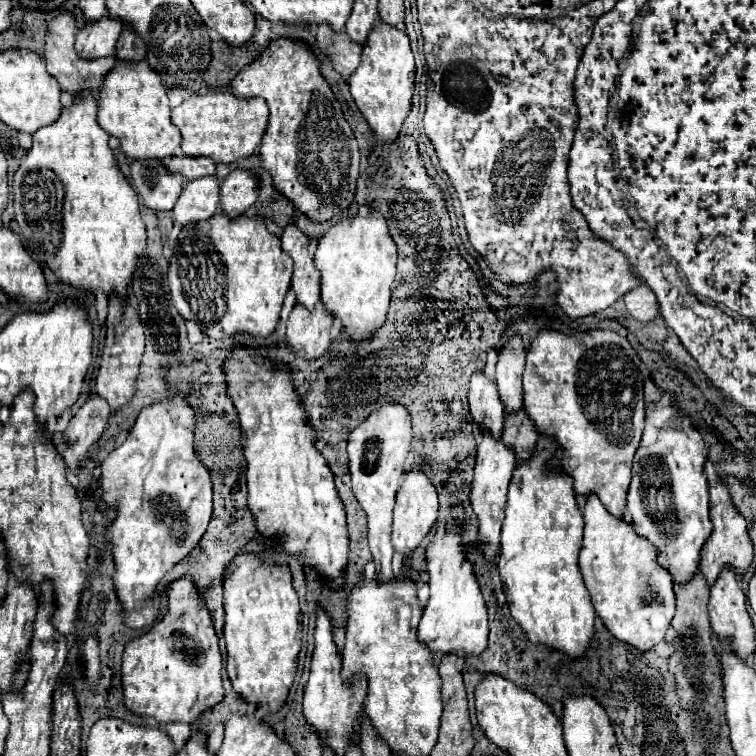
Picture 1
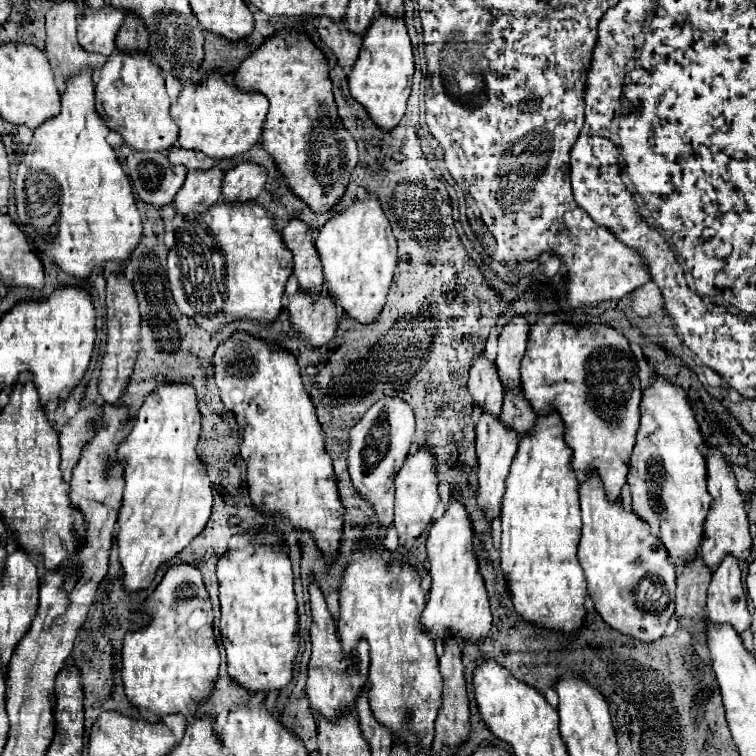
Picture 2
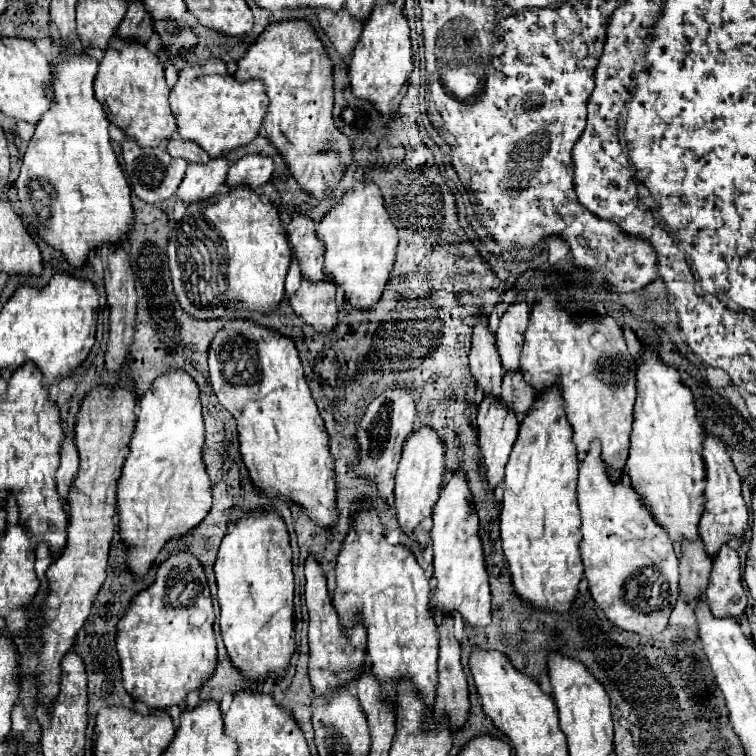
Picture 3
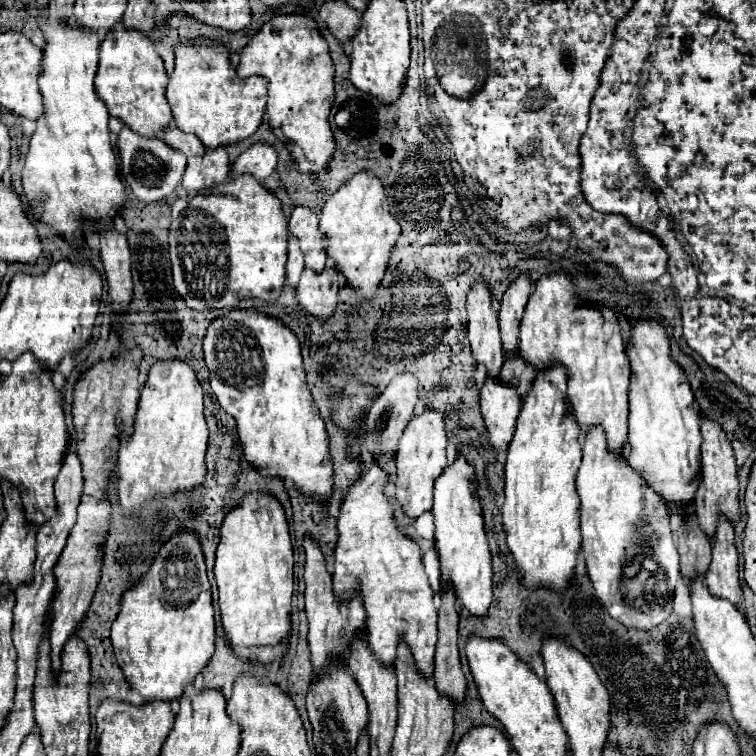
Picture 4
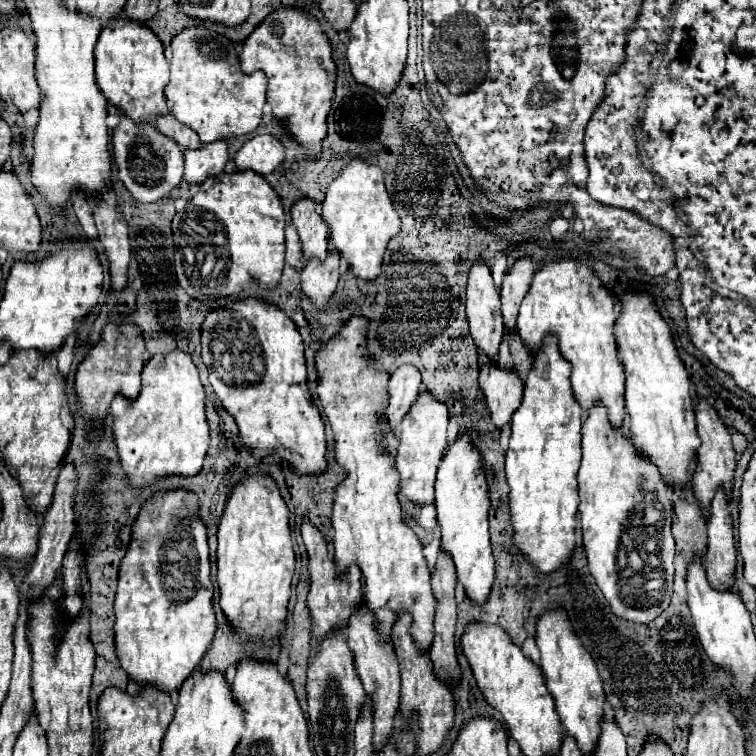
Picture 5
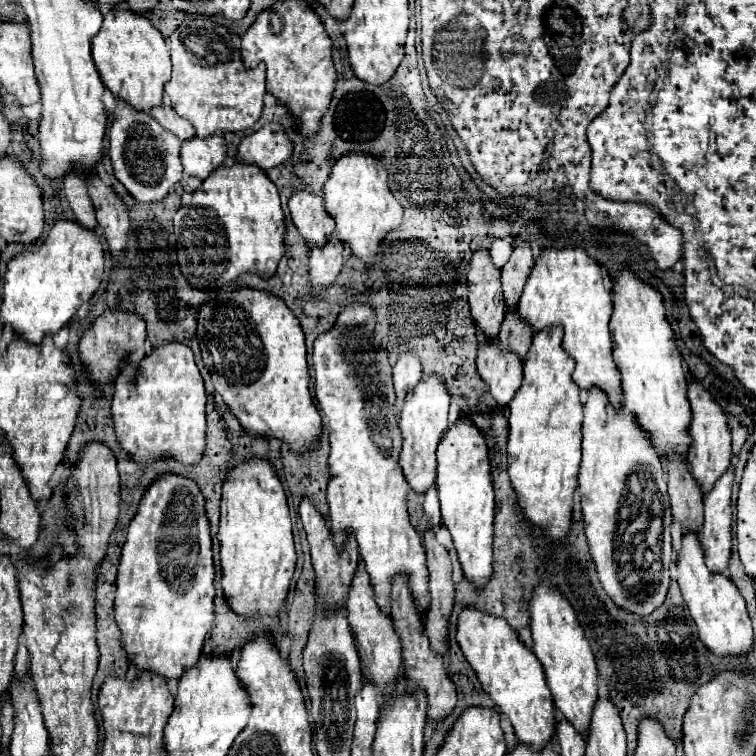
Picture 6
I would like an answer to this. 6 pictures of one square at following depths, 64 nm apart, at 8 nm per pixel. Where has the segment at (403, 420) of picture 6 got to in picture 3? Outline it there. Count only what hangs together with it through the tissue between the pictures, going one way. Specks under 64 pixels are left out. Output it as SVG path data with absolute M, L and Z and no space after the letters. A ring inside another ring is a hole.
M420 426L418 430L412 432L412 436L408 436L408 440L404 440L404 452L396 470L396 490L394 490L396 492L394 506L398 512L396 516L404 532L412 532L420 520L432 514L432 506L436 504L442 476L446 472L444 456L446 444L432 426Z

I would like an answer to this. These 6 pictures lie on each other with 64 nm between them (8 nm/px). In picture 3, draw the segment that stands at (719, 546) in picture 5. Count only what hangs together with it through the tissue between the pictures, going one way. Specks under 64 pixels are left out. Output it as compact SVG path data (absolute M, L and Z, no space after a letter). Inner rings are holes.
M722 546L714 556L706 598L714 616L734 616L740 620L746 608L746 594L742 588L740 558L730 546Z

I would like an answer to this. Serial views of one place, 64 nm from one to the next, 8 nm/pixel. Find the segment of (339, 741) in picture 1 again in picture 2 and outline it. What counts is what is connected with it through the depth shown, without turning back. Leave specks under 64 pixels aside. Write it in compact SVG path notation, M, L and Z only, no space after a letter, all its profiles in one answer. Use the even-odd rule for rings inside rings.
M316 580L308 586L310 592L310 610L312 610L312 626L310 626L310 642L312 642L312 656L308 662L308 682L306 694L310 698L310 708L326 718L334 718L340 710L352 708L356 696L364 688L368 680L368 642L360 638L358 648L352 654L346 654L340 638L336 634L334 618L326 606L324 592Z

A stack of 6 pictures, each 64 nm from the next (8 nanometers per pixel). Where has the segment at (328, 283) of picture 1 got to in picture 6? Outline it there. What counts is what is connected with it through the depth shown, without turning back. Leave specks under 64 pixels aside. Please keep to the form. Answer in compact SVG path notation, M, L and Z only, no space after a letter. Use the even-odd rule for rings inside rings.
M346 152L336 158L324 184L324 206L336 220L336 238L350 244L352 252L366 264L374 262L374 254L386 232L402 222L402 206L388 188L384 164L364 152Z

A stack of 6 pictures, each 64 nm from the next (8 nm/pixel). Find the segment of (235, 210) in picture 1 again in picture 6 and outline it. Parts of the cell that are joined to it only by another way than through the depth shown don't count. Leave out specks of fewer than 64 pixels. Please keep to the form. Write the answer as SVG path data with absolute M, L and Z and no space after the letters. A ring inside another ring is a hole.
M270 122L256 132L242 138L238 146L238 160L256 164L262 170L270 170L286 162L294 152L294 144L280 122Z

